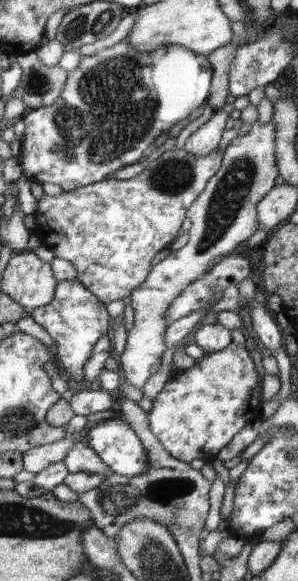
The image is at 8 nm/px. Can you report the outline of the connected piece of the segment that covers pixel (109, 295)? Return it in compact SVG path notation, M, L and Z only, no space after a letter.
M174 147L155 161L147 159L146 169L132 179L119 180L110 177L74 191L63 191L58 196L44 193L37 201L36 209L30 213L34 217L31 233L39 238L42 245L52 249L56 257L74 264L79 282L88 291L95 292L104 303L124 299L146 281L147 275L151 273L152 259L176 239L186 213L206 189L206 183L219 172L222 162L219 149L196 158L192 153L186 152L184 147Z

